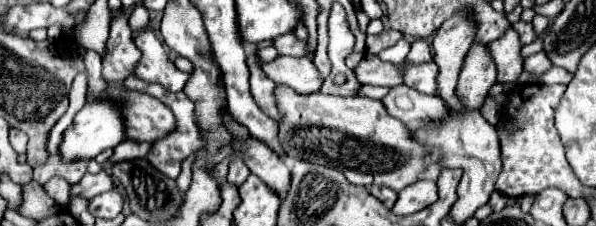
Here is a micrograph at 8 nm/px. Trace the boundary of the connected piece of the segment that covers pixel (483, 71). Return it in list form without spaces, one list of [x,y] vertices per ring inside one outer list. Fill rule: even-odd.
[[[474,43],[464,59],[456,94],[463,105],[470,109],[478,109],[494,83],[496,73],[494,61],[490,61],[490,53],[486,53],[484,43]]]

